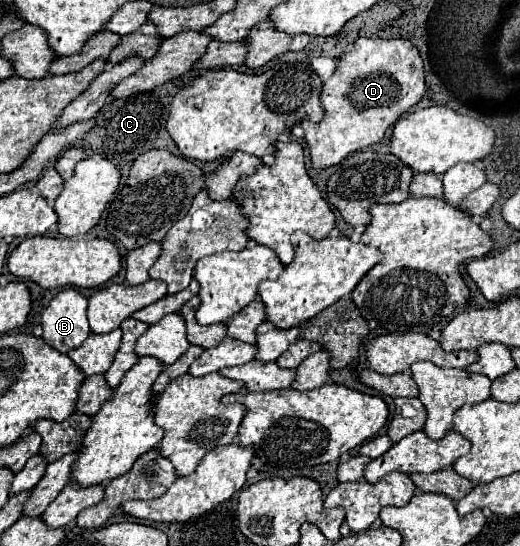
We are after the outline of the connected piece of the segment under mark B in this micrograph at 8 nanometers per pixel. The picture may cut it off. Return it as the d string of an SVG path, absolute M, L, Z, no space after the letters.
M75 289L59 291L41 315L43 341L61 353L79 347L91 333L87 323L87 299Z

